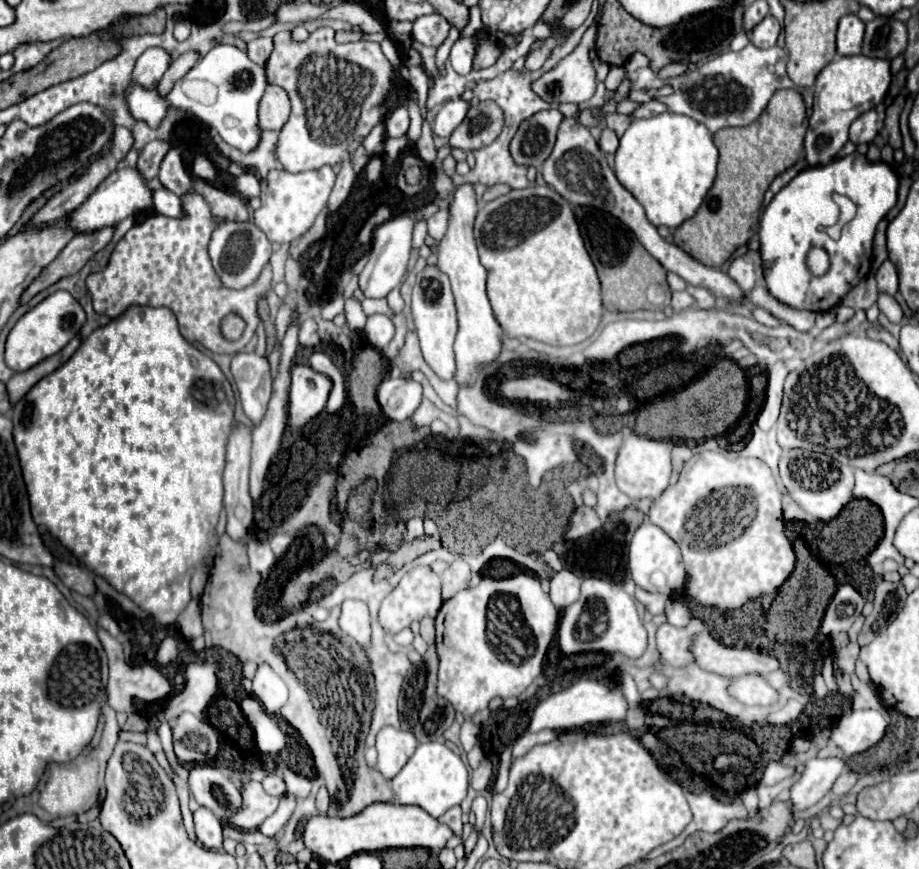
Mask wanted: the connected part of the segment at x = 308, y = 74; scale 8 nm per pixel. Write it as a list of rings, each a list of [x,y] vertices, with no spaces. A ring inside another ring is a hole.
[[[320,27],[302,43],[294,41],[290,31],[280,31],[274,35],[274,49],[266,61],[266,81],[270,85],[282,87],[292,103],[290,119],[284,123],[278,143],[276,143],[276,159],[284,165],[290,173],[320,169],[322,165],[336,165],[348,159],[348,155],[362,145],[364,137],[372,131],[374,125],[378,125],[384,117],[384,101],[388,93],[394,87],[394,75],[396,69],[392,63],[384,57],[380,43],[374,41],[356,41],[356,43],[336,43],[334,29]]]

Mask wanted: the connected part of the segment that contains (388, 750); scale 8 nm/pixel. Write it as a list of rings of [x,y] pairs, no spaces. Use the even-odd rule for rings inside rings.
[[[382,727],[376,737],[376,749],[378,749],[378,771],[392,779],[404,763],[412,757],[412,751],[416,749],[418,741],[410,731],[402,731],[396,727]]]

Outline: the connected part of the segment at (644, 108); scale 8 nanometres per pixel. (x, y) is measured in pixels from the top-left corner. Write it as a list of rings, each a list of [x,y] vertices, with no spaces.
[[[646,101],[646,103],[638,105],[630,117],[642,119],[642,117],[652,117],[652,115],[658,115],[658,113],[664,113],[664,111],[668,111],[668,107],[664,107],[664,103],[660,103],[660,101]]]

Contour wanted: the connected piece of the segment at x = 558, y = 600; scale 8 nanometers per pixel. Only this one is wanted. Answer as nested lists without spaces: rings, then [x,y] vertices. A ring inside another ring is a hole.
[[[564,569],[550,579],[550,599],[556,609],[566,609],[580,597],[580,577]]]

